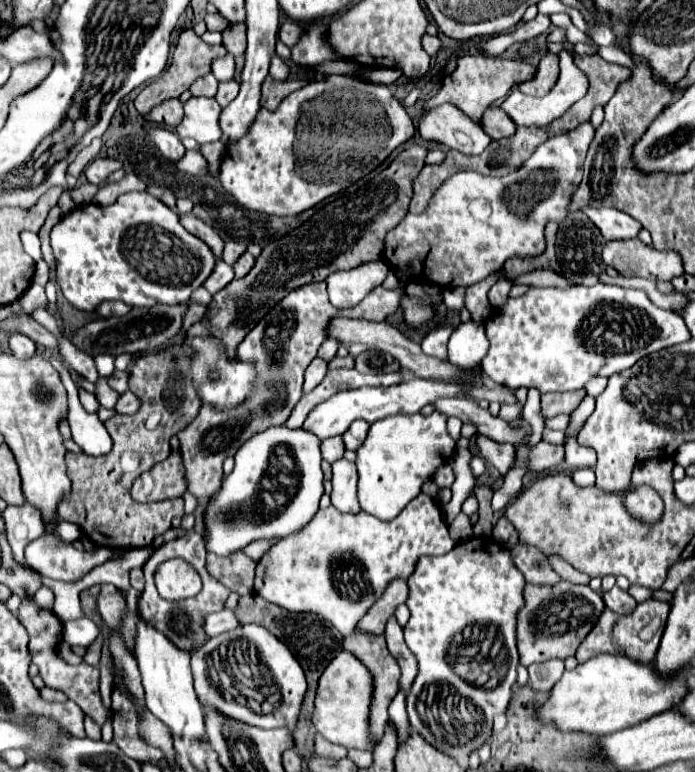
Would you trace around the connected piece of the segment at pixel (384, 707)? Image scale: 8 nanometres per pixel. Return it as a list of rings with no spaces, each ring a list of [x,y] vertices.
[[[354,630],[350,636],[346,636],[342,640],[342,646],[346,650],[350,650],[352,654],[356,654],[356,658],[360,658],[368,670],[372,670],[374,678],[376,678],[376,696],[372,698],[372,734],[376,736],[376,740],[380,742],[382,732],[384,732],[384,724],[388,722],[388,704],[392,702],[392,698],[398,692],[398,680],[400,680],[400,666],[396,662],[396,658],[390,654],[388,646],[386,646],[386,638],[380,634],[368,634],[362,630]]]

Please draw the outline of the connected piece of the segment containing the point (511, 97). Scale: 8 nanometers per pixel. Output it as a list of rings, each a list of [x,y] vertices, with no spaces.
[[[560,50],[558,58],[560,58],[560,76],[558,76],[554,88],[544,98],[524,96],[518,90],[512,90],[508,94],[508,98],[500,104],[518,126],[548,126],[552,120],[556,120],[560,114],[564,114],[576,100],[580,100],[586,94],[586,90],[588,90],[588,78],[584,78],[584,74],[574,64],[572,52],[570,50]]]

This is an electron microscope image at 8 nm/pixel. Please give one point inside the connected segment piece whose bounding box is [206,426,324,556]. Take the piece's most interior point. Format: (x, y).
(234, 520)

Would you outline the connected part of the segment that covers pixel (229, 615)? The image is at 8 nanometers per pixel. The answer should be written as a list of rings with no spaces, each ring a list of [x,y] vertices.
[[[220,610],[220,612],[206,616],[204,632],[206,632],[206,638],[212,638],[212,636],[218,636],[222,632],[234,630],[236,626],[238,626],[238,620],[236,620],[234,612],[232,610]]]

